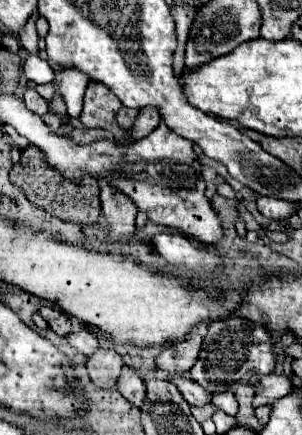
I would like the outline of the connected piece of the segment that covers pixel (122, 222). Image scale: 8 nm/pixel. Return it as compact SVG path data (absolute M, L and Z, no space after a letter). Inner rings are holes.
M98 179L100 185L100 201L102 213L108 217L110 223L110 239L128 239L134 233L134 219L136 219L136 205L128 201L126 193L112 189L108 181Z

